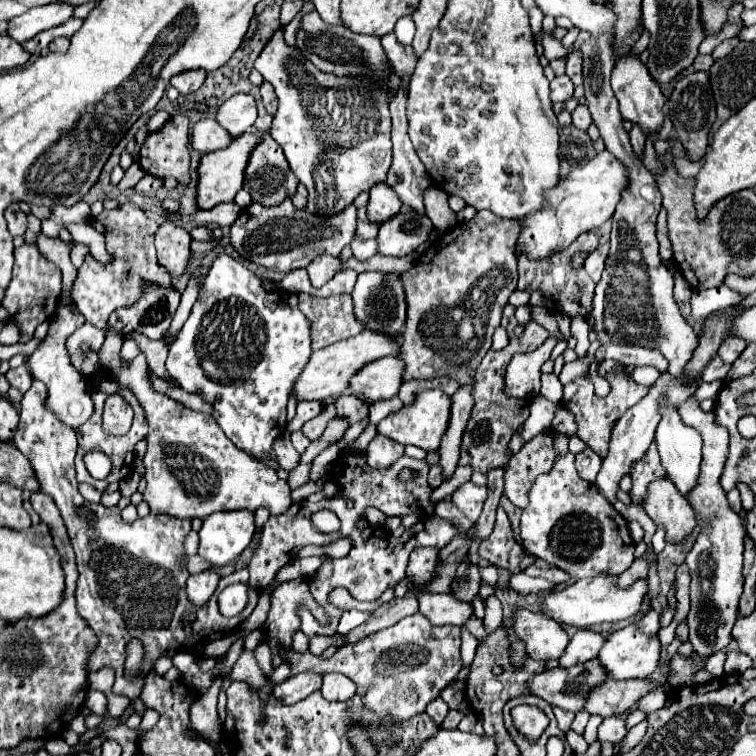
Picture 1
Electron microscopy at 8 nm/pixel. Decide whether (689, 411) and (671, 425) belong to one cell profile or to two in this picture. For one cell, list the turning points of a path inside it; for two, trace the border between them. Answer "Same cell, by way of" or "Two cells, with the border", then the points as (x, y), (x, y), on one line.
Two cells, with the border (678, 408), (680, 419), (686, 425), (695, 428), (702, 438), (700, 476), (698, 484), (695, 486), (694, 491), (690, 493), (688, 499)

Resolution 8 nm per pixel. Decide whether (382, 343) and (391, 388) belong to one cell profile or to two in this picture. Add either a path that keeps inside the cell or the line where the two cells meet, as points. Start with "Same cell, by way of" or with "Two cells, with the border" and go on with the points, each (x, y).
Two cells, with the border (349, 389), (351, 380), (364, 367), (367, 367), (367, 364), (375, 363), (375, 360), (385, 359), (387, 356), (399, 357)

